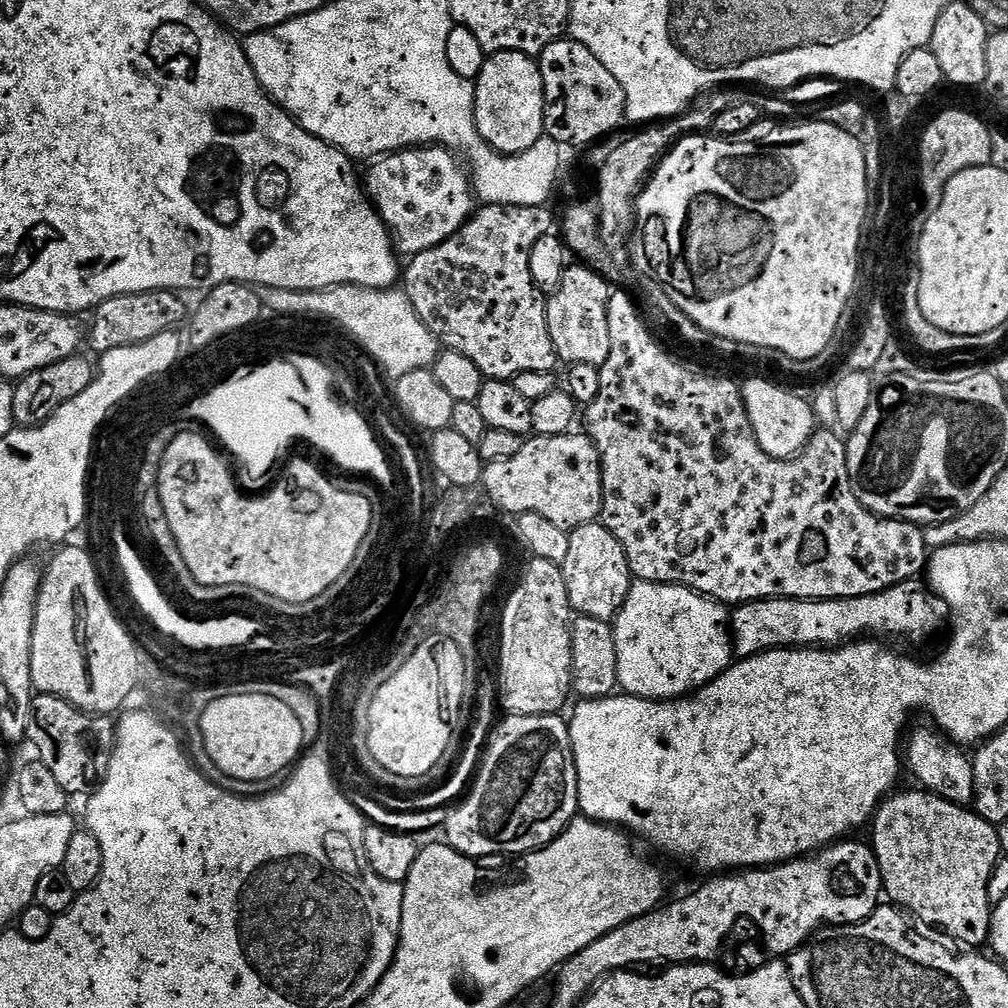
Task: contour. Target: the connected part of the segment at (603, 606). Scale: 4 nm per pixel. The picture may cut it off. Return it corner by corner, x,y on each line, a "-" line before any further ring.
603,523
578,526
568,533
570,551
566,554
566,562
562,566
566,578
566,594
570,594
570,606
573,613
599,620
615,621
622,610
622,602
626,602
626,594
630,594
634,577
626,562
626,554
605,528

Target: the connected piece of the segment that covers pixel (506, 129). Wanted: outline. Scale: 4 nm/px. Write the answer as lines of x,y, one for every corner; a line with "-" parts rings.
493,52
485,59
482,74
474,81
476,86
476,125
478,134
494,150
507,156
522,154
534,146
534,142
545,139
544,87
540,65
535,59
521,52

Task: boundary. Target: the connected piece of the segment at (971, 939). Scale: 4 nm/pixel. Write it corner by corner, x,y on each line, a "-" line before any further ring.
896,790
885,796
870,821
870,847
876,853
880,867
883,895
887,899
889,896
893,905
899,906
917,921
920,919
921,925
933,924
944,932
952,932
953,938
964,944
987,945
994,907
993,897
988,897
988,887
992,884
996,863
1002,855
997,825
986,822
971,807
946,802
941,796
933,796
931,792
900,791

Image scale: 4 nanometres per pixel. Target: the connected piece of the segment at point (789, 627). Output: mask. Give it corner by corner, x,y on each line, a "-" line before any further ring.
919,579
907,580
887,588
884,592
870,594
849,600
795,600
779,596
769,600
755,600
737,604
730,612
732,646
737,657
756,656
760,652
771,652
774,648
806,648
809,646
839,646
857,638
888,638
901,636
912,644
920,644
940,632
949,623
948,603
941,596
933,594

